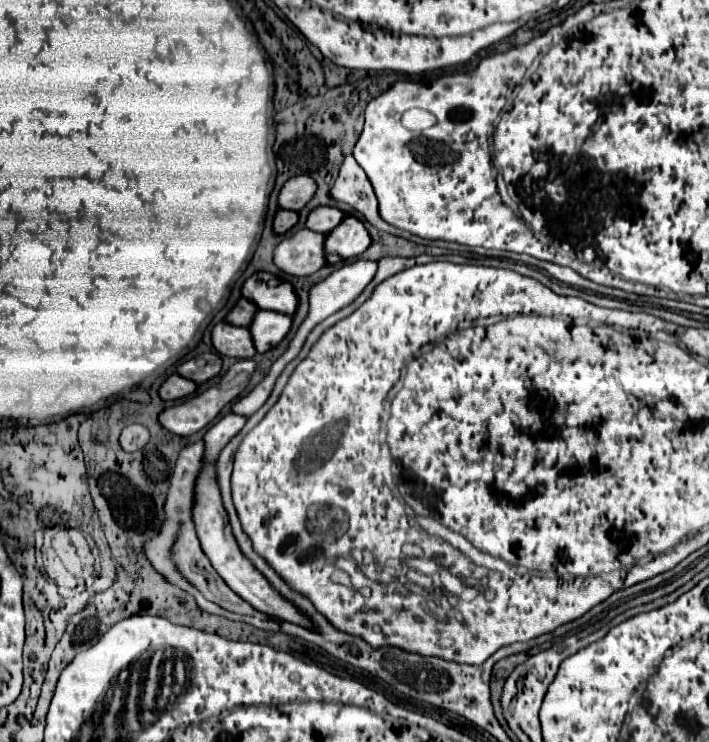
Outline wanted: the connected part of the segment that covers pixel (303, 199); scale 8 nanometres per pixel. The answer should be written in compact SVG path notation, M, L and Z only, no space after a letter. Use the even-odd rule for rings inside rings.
M297 175L291 177L279 191L277 205L281 209L291 209L291 211L301 211L305 203L315 195L315 181L307 175Z

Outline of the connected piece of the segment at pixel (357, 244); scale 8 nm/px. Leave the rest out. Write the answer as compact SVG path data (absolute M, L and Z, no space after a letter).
M345 215L343 221L325 235L327 263L335 265L365 253L371 245L371 237L357 217Z

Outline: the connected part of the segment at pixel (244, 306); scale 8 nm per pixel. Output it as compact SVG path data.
M239 299L239 301L235 303L235 307L227 313L225 321L227 321L229 325L247 327L247 325L251 323L251 319L253 319L255 313L257 313L257 307L255 307L251 301L247 301L247 299Z

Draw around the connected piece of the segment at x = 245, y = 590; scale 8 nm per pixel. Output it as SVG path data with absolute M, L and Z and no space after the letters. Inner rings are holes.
M225 415L219 423L215 423L203 437L205 441L205 455L203 455L203 467L197 475L197 481L195 481L195 493L193 493L193 523L195 523L195 531L197 531L197 537L201 541L201 549L203 553L207 555L207 559L211 561L211 565L215 567L215 571L223 577L223 581L239 595L243 597L249 605L253 605L257 611L261 613L267 613L271 617L277 617L277 619L283 619L283 621L289 621L289 623L295 623L295 625L301 625L305 629L313 629L313 623L311 619L291 601L287 601L285 597L281 597L281 593L277 589L271 587L271 583L255 569L255 565L241 553L233 533L231 533L231 527L229 527L229 521L227 521L227 511L223 507L223 499L221 499L221 491L219 491L219 485L217 485L217 457L221 453L221 449L227 445L227 441L237 435L241 431L241 427L245 425L245 417L239 417L239 415Z

